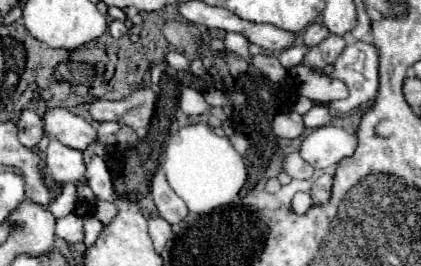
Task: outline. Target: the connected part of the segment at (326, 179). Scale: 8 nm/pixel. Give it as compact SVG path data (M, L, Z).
M320 175L310 189L310 197L314 201L314 205L326 205L330 201L330 193L332 193L332 175Z

